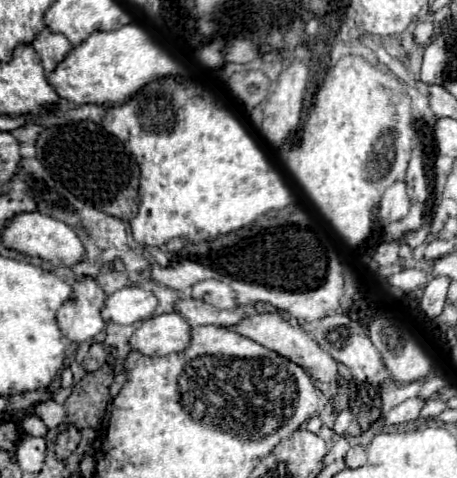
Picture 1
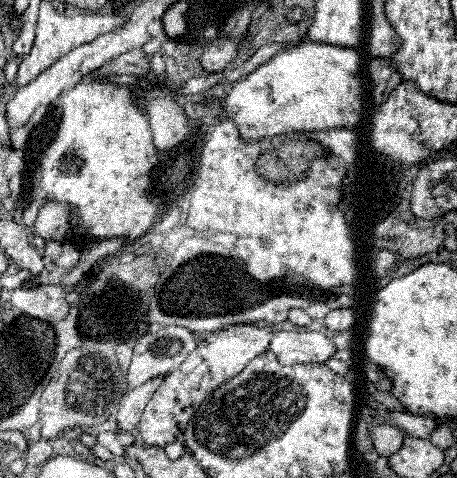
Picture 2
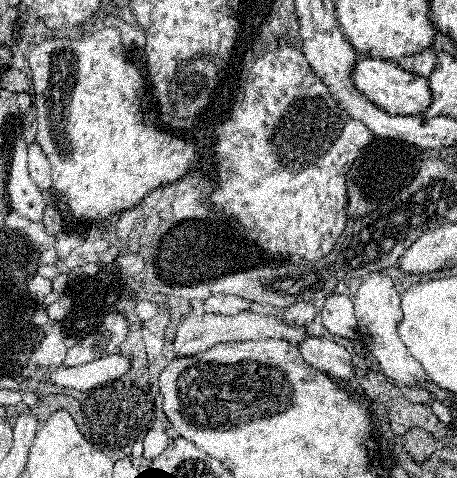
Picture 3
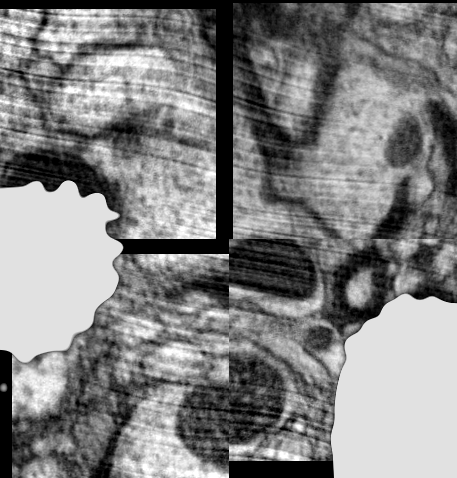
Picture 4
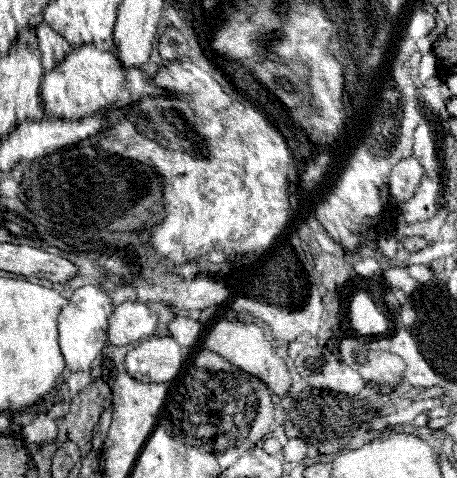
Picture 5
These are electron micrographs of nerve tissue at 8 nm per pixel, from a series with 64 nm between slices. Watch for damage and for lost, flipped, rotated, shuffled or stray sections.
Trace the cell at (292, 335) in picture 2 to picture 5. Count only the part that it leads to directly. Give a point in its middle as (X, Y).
(157, 361)

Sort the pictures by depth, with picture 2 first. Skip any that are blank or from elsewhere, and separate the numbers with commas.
2, 4, 1, 5, 3

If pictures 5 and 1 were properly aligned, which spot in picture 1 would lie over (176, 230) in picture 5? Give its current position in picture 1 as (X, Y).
(146, 219)

